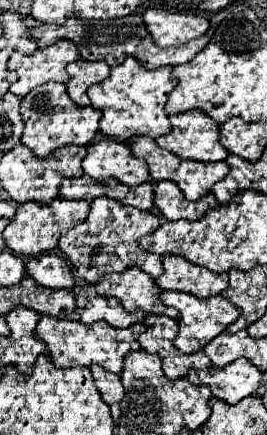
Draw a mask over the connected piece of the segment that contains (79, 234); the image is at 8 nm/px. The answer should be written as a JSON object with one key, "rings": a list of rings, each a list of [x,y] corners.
{"rings":[[[101,196],[91,202],[87,220],[61,236],[59,250],[67,256],[77,276],[83,278],[87,284],[97,284],[105,274],[123,272],[133,266],[145,270],[151,278],[157,278],[161,274],[161,258],[157,254],[143,252],[139,248],[139,240],[145,234],[155,232],[159,224],[161,222],[153,212],[135,210],[131,206],[123,206],[121,202],[115,202],[113,198]]]}

